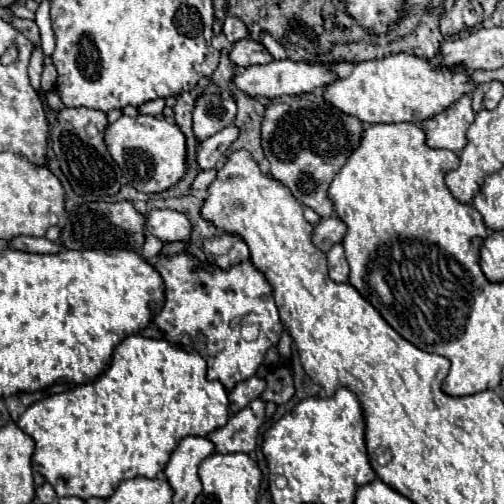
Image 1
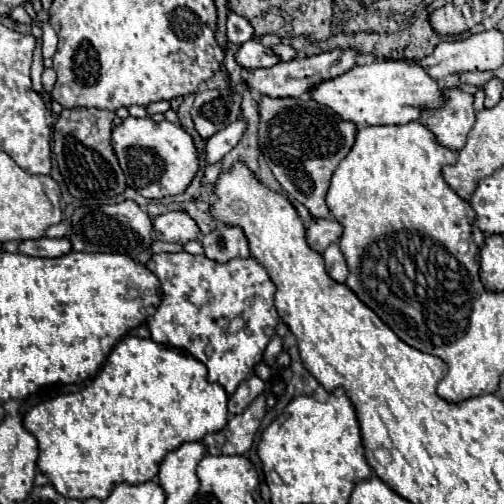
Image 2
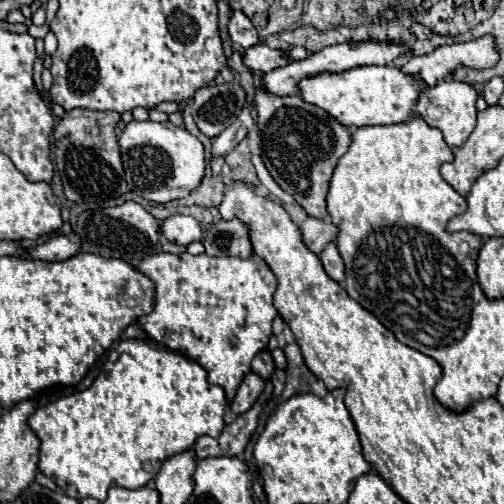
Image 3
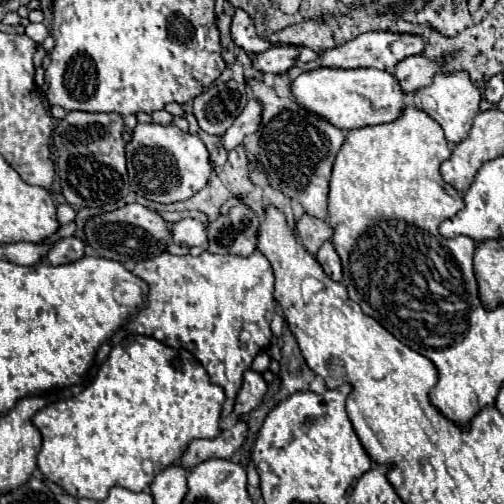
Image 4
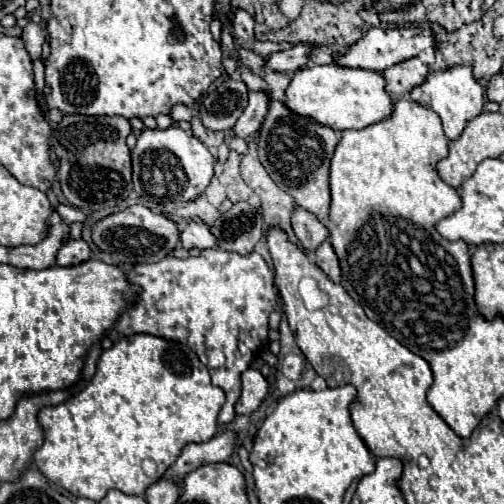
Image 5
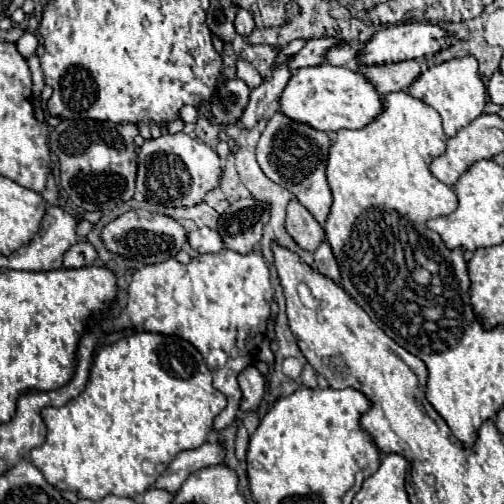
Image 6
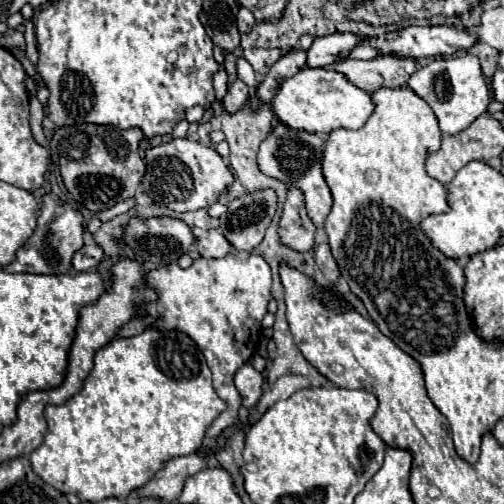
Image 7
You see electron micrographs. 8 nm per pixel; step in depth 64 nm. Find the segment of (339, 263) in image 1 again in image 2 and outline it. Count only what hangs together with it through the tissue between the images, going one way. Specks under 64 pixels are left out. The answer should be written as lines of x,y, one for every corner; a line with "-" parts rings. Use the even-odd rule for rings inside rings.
330,244
322,256
324,256
326,272
330,274
330,278
336,280
336,282
346,282
348,266
346,266
346,260
344,260
338,244

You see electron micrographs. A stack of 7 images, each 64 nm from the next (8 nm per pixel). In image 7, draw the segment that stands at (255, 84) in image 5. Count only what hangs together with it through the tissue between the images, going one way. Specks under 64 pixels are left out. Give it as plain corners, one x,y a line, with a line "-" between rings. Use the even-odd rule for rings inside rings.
238,58
236,66
238,66
238,78
240,78
242,82
246,82
248,86
254,86
254,84
258,84
258,82
256,82
256,74
254,74
252,66
248,64
248,60
244,60
244,58

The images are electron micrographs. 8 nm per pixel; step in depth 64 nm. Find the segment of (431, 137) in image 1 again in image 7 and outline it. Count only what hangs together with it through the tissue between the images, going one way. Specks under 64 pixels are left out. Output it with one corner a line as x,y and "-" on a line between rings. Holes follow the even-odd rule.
474,54
428,60
428,64
420,66
410,76
408,88
412,88
434,110
444,134
458,134
466,130
478,116
488,110
490,104
490,88

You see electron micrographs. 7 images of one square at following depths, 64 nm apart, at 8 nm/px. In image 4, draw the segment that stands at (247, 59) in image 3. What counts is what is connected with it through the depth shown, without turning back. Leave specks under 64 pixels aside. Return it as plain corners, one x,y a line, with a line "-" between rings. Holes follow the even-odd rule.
274,46
268,52
256,54
254,64
262,72
274,72
274,74
284,74
290,68
298,64
298,48
296,46

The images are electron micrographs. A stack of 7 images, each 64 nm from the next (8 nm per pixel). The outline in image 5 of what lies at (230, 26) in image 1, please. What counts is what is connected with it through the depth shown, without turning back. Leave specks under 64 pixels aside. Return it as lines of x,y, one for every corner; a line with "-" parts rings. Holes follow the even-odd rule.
236,10
234,14
234,20
232,20
232,30
234,30
234,36
244,40
246,48
252,48
254,52
262,54
262,56
268,56
272,52
282,52
282,50
288,50
292,48
294,44
284,44
284,46
264,46
262,42
256,42
254,40
254,20
248,12
244,10

